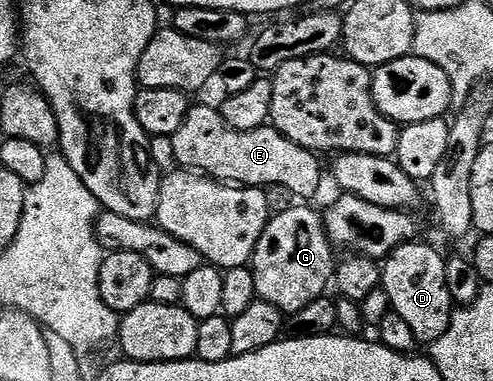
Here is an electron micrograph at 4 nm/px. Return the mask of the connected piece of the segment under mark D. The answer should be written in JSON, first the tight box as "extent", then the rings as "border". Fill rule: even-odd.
{"extent":[380,242,455,345],"border":[[[421,242],[400,243],[387,256],[381,268],[380,290],[387,293],[391,310],[399,313],[399,317],[411,325],[411,333],[415,333],[418,344],[432,345],[439,337],[443,337],[443,333],[447,333],[455,302],[449,292],[451,276],[446,256],[441,256],[431,244]]]}

